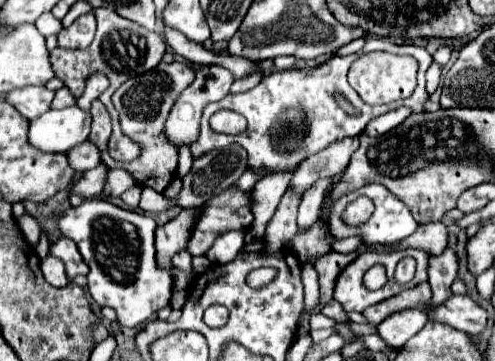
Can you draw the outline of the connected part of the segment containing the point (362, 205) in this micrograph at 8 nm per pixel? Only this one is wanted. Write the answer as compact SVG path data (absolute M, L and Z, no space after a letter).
M355 199L353 203L347 205L347 209L343 211L341 219L343 219L347 225L359 227L359 225L363 225L363 223L371 217L373 209L375 209L375 207L373 207L371 201L367 201L367 199Z

